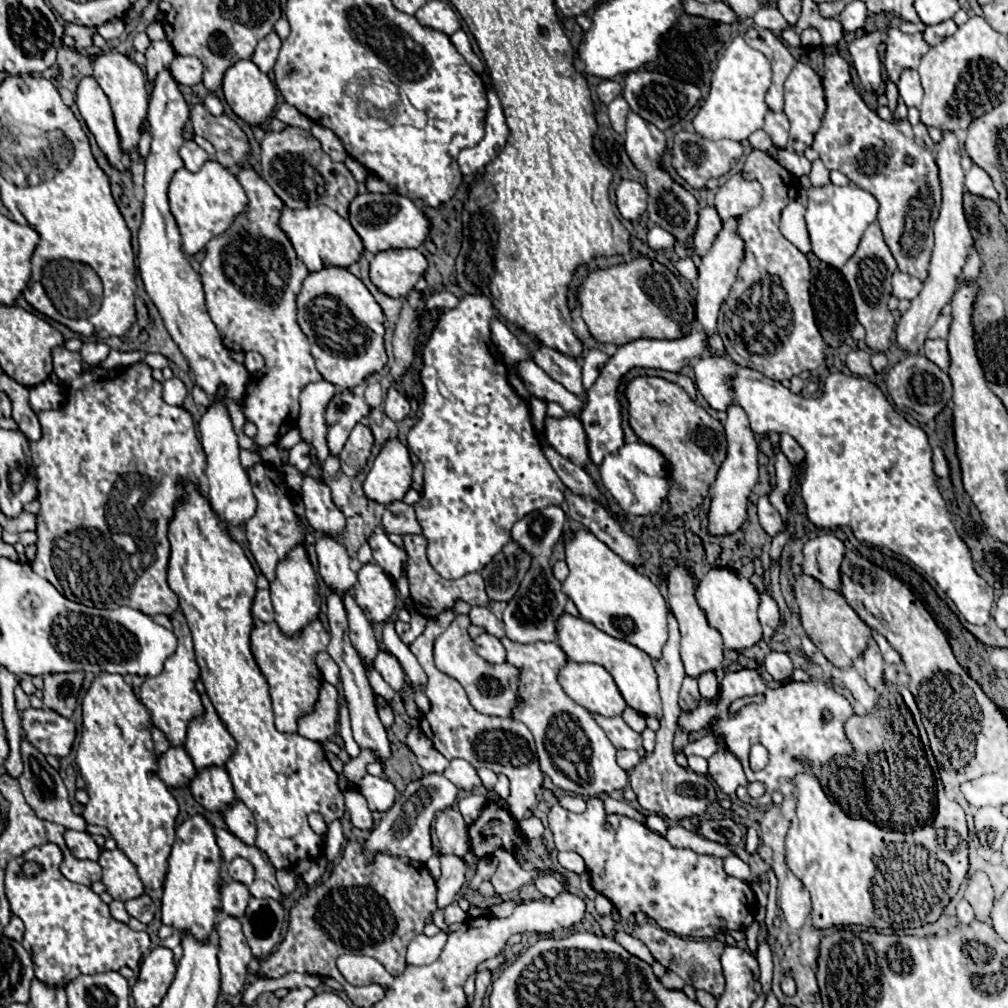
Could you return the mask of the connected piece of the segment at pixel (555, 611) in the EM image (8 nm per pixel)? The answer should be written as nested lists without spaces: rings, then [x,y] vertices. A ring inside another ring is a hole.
[[[546,507],[542,511],[534,511],[528,513],[526,517],[522,517],[514,527],[512,527],[512,541],[530,553],[532,563],[530,569],[526,571],[520,589],[516,591],[516,595],[508,601],[506,609],[504,609],[504,625],[506,625],[506,637],[516,641],[516,643],[536,643],[536,641],[556,641],[556,623],[560,619],[560,615],[564,615],[564,605],[568,601],[568,595],[562,593],[560,589],[560,581],[552,575],[552,567],[550,567],[550,557],[554,551],[556,541],[562,537],[564,533],[564,511],[560,507]],[[532,523],[540,523],[544,535],[542,537],[534,537],[530,533],[530,525]]]

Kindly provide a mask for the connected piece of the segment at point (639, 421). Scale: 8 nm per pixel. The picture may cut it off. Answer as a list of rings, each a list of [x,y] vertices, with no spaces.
[[[636,377],[626,387],[626,397],[630,403],[632,429],[644,443],[656,447],[670,465],[672,487],[668,493],[670,511],[666,513],[666,519],[688,513],[704,501],[726,459],[722,423],[696,405],[680,385],[660,377]]]

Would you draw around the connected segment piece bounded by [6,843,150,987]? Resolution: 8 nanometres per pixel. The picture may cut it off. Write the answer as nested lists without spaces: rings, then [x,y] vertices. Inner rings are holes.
[[[46,843],[40,847],[34,847],[32,851],[24,853],[22,857],[16,857],[8,863],[6,867],[6,897],[10,903],[10,911],[18,915],[24,925],[24,941],[22,945],[32,951],[32,961],[34,961],[34,971],[36,977],[48,985],[66,985],[68,981],[76,979],[78,975],[84,973],[104,973],[104,971],[118,971],[120,967],[130,967],[134,973],[140,969],[140,957],[150,951],[150,937],[146,931],[132,931],[126,923],[116,921],[110,915],[108,905],[96,895],[90,887],[78,885],[68,881],[60,873],[60,863],[62,863],[62,851],[54,843]],[[26,861],[38,863],[40,873],[36,875],[20,875],[20,869]]]

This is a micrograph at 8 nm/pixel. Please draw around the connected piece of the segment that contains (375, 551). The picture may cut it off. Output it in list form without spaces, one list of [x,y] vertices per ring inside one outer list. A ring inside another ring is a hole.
[[[378,527],[370,539],[368,539],[368,545],[372,549],[372,555],[374,555],[374,561],[388,573],[392,575],[394,579],[398,579],[404,571],[402,567],[406,565],[406,551],[396,547],[388,535],[384,533],[382,527]]]

